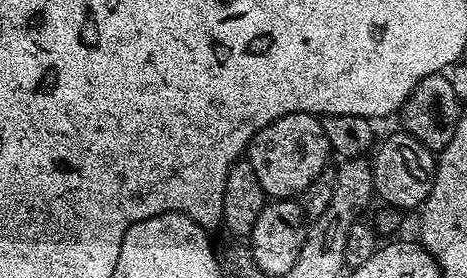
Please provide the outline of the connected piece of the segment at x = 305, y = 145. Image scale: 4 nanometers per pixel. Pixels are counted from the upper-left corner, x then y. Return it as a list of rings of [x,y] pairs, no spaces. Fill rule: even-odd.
[[[286,115],[265,125],[251,138],[251,142],[247,144],[245,159],[251,172],[257,177],[264,196],[272,200],[290,199],[298,196],[298,191],[299,194],[306,192],[307,188],[322,176],[319,174],[322,173],[323,166],[327,163],[327,155],[329,156],[329,139],[325,133],[323,136],[323,131],[325,132],[324,124],[316,116]]]

